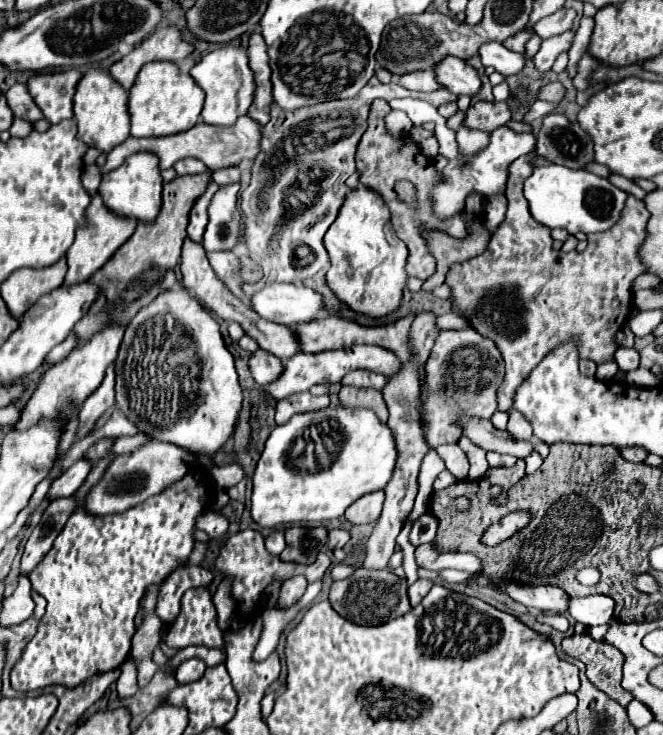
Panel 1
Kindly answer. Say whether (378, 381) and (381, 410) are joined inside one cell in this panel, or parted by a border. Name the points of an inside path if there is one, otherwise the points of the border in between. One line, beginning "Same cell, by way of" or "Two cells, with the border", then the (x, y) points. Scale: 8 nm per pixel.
Two cells, with the border (341, 385), (349, 385), (357, 388), (374, 388), (375, 390), (382, 391)

